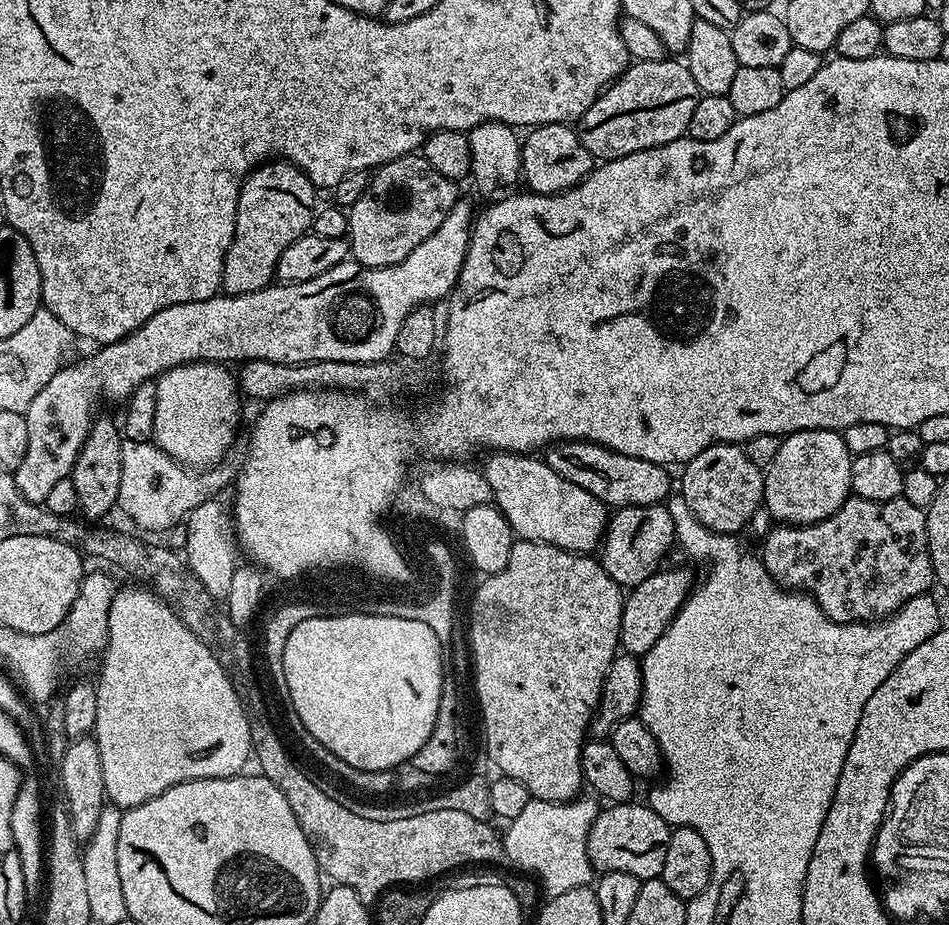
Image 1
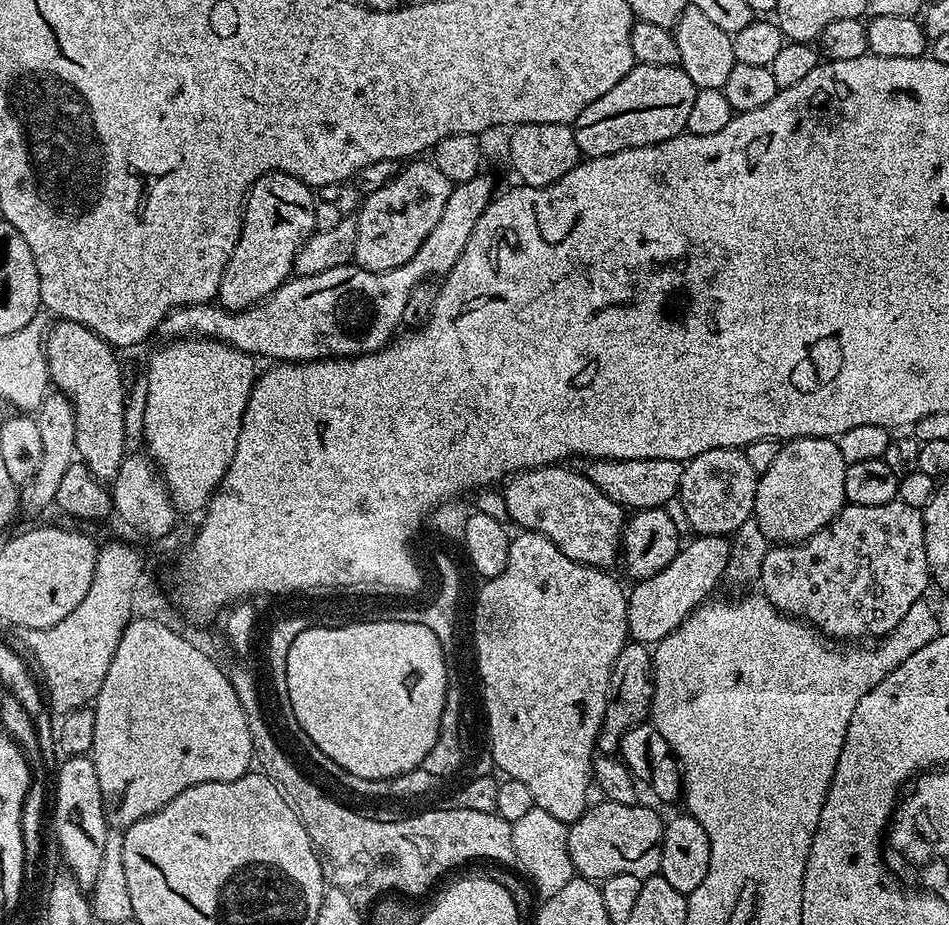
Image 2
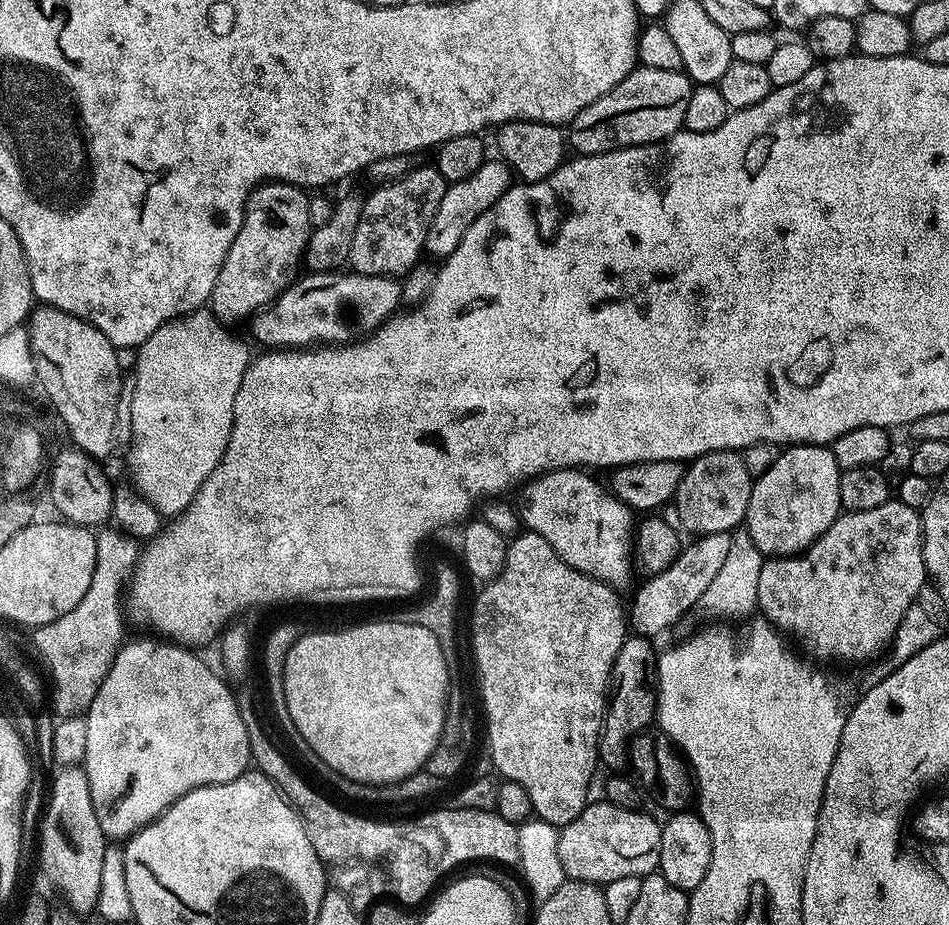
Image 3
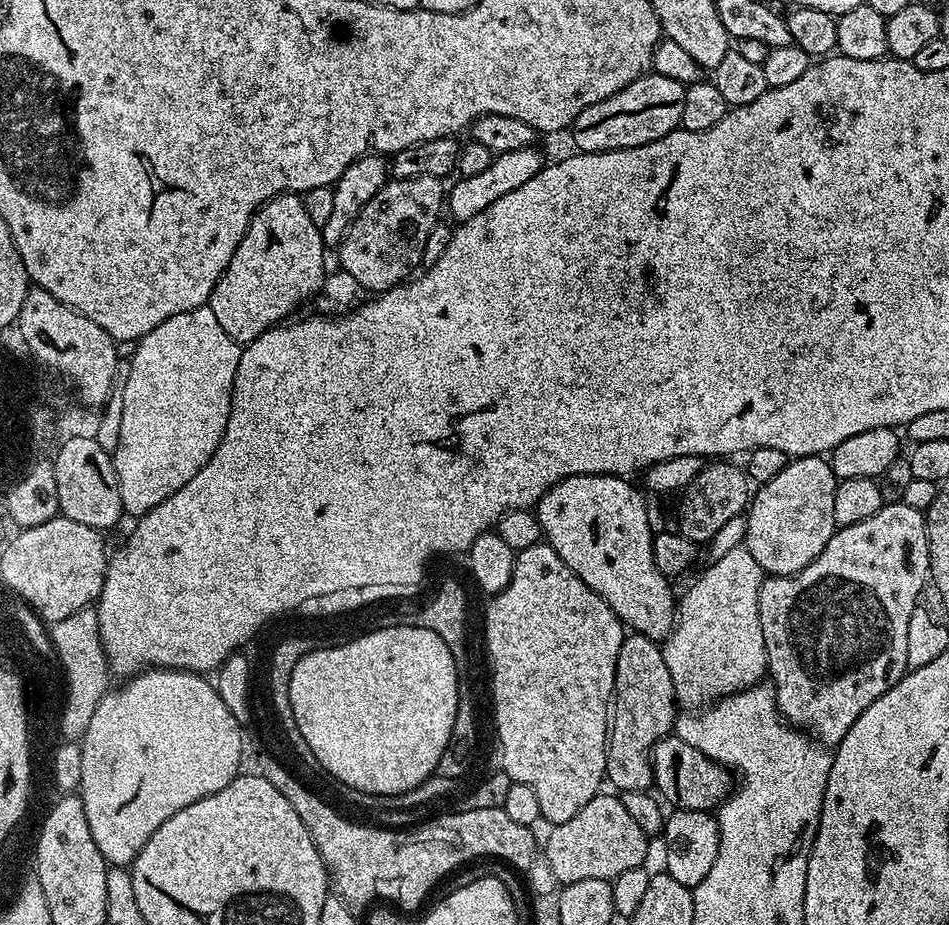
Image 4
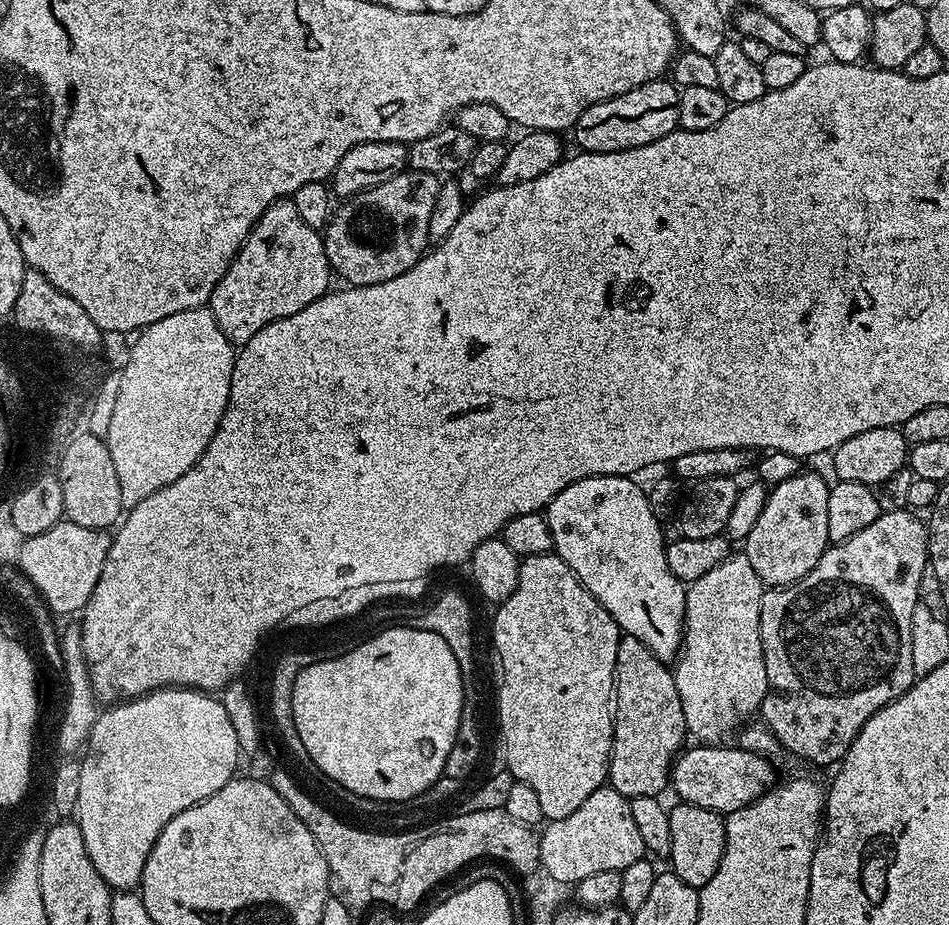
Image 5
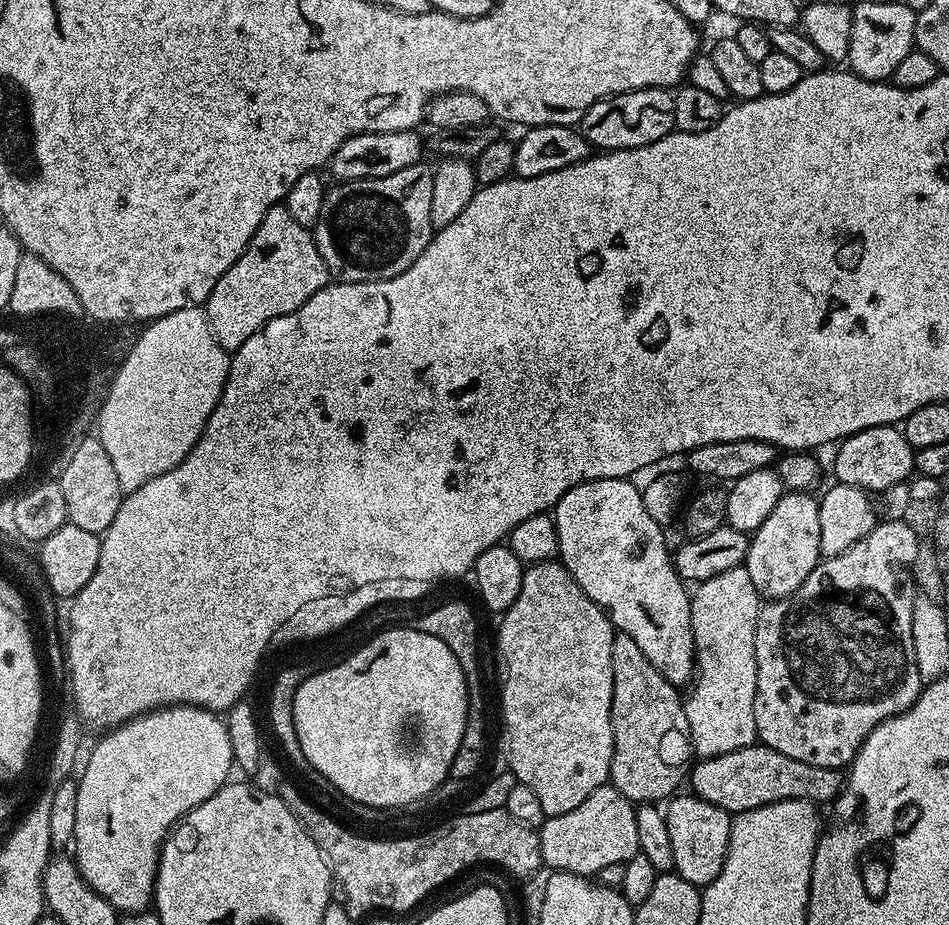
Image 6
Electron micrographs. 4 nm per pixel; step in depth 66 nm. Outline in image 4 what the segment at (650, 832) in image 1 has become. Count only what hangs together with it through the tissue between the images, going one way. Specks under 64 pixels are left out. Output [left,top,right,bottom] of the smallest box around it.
[542,794,650,886]

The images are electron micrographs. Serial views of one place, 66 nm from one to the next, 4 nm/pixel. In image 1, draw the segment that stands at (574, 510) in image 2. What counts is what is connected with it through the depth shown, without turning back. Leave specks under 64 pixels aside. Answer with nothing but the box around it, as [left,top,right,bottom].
[482,451,609,554]

